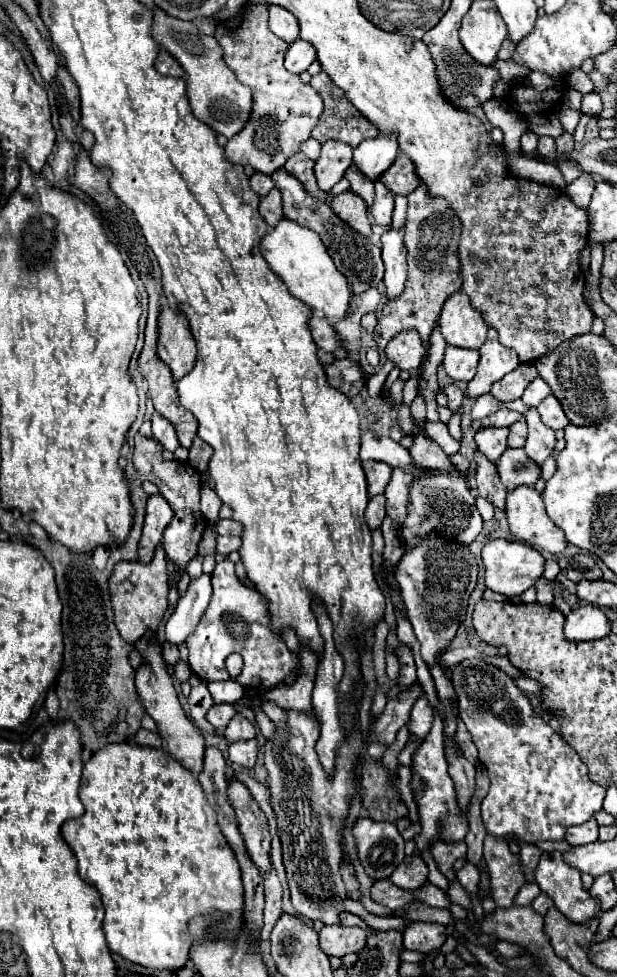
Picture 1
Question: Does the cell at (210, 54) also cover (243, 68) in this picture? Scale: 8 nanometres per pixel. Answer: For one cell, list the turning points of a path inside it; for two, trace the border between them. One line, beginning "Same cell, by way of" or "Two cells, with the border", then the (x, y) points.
Two cells, with the border (214, 36), (222, 49), (224, 62), (234, 71), (234, 74), (242, 84), (250, 87), (251, 95), (253, 96), (253, 108), (246, 123)

